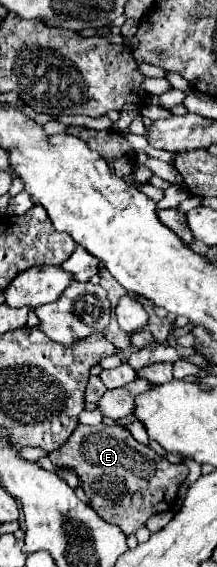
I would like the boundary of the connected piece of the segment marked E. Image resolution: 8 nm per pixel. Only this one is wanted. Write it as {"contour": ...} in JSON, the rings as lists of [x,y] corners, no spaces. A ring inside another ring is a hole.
{"contour":[[[80,424],[68,442],[50,452],[48,458],[54,466],[74,468],[94,512],[106,522],[116,524],[126,536],[144,526],[152,514],[168,510],[176,500],[178,486],[188,474],[184,464],[170,464],[150,446],[136,442],[122,426]]]}

